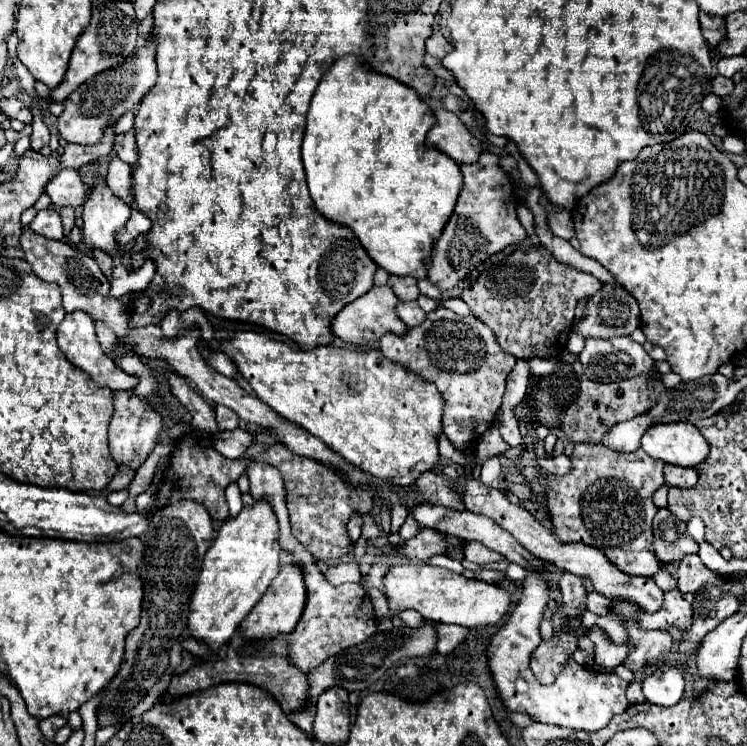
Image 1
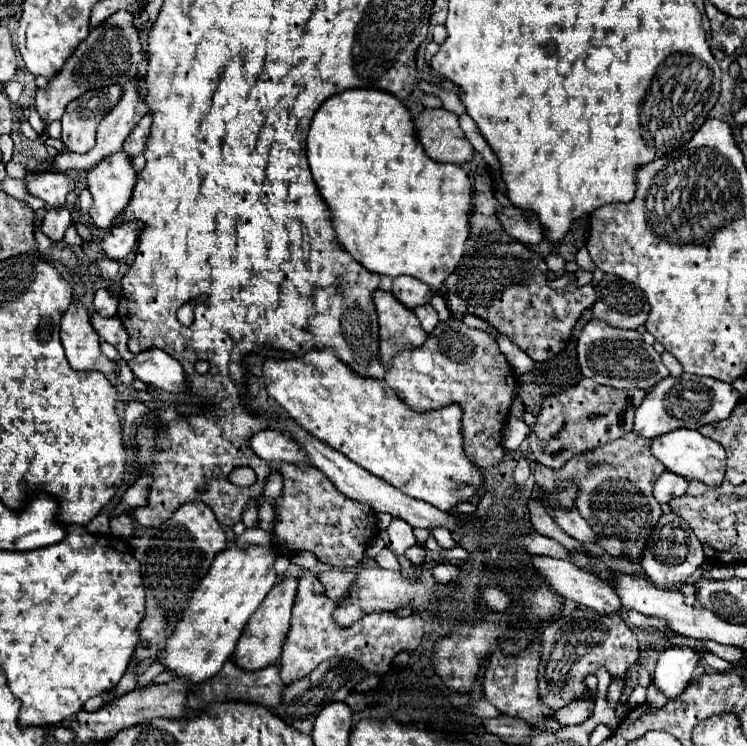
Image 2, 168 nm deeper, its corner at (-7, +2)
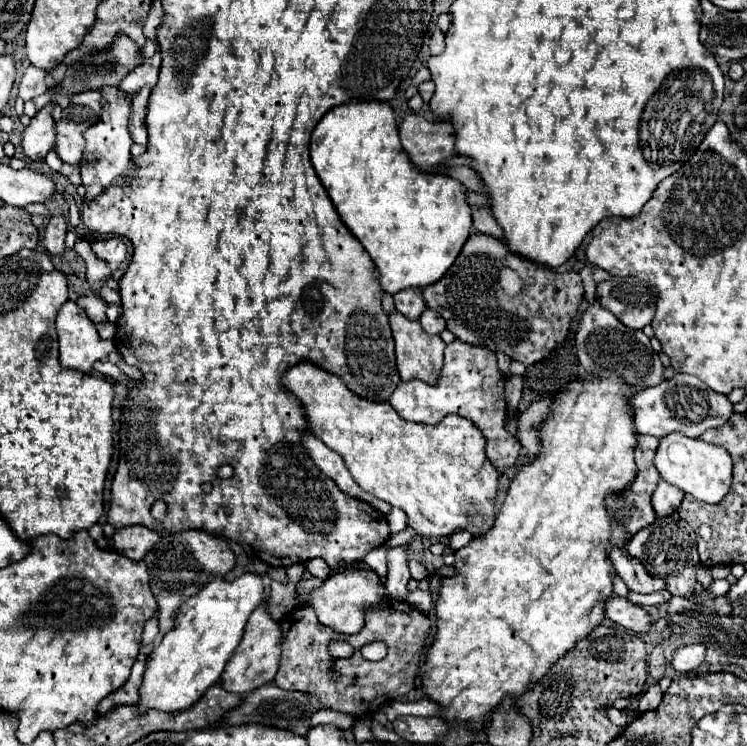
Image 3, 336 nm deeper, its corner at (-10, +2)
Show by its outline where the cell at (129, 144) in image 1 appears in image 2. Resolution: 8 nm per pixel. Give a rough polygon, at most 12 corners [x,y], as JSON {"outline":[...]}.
{"outline":[[151,114],[139,120],[125,140],[129,156],[141,154],[151,126]]}

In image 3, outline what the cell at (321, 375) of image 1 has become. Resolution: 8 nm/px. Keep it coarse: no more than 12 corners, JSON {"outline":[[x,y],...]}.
{"outline":[[300,362],[314,436],[420,536],[492,528],[498,470],[470,420],[406,422]]}

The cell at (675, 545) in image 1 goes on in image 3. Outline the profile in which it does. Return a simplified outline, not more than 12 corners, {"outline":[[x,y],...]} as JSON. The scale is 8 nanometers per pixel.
{"outline":[[656,518],[628,554],[672,596],[696,602],[700,558],[684,520]]}

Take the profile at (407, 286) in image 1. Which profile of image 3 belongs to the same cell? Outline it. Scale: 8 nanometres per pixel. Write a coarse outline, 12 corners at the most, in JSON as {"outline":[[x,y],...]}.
{"outline":[[422,290],[398,292],[396,310],[410,320],[418,320],[426,310]]}

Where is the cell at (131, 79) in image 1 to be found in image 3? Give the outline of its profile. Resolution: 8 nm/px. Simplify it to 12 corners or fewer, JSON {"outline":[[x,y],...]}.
{"outline":[[100,92],[76,94],[56,122],[58,158],[78,164]]}

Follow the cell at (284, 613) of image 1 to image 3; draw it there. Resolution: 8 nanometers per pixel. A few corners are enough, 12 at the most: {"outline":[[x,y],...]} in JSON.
{"outline":[[266,606],[244,628],[222,672],[240,696],[274,680],[282,632]]}

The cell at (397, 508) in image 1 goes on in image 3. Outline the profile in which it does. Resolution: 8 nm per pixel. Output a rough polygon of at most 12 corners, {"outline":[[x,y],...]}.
{"outline":[[388,550],[386,590],[394,600],[408,598],[408,554]]}

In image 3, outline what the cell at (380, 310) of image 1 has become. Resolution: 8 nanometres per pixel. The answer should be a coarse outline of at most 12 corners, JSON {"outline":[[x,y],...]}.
{"outline":[[390,314],[402,380],[434,386],[446,348],[418,322]]}

